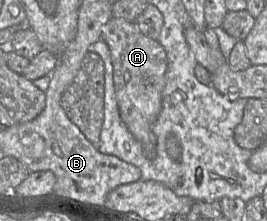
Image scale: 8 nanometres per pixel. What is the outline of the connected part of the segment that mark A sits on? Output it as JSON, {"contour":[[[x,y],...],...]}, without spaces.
{"contour":[[[112,17],[102,27],[101,39],[107,43],[111,53],[120,117],[141,144],[144,154],[153,159],[157,148],[153,124],[162,107],[162,92],[168,67],[167,53],[158,41],[146,37],[134,23],[122,18]]]}

